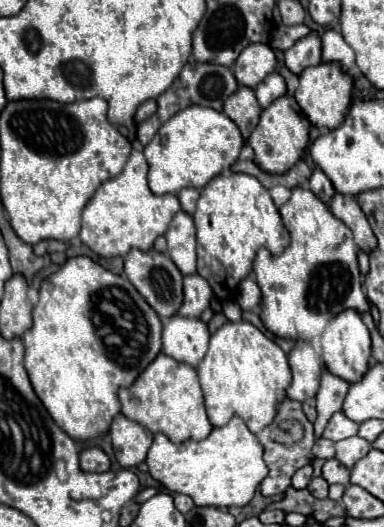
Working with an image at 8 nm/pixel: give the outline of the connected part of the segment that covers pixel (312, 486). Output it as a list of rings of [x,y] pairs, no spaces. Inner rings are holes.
[[[313,477],[309,483],[309,491],[313,497],[317,499],[327,499],[327,481],[323,481],[323,477]]]

